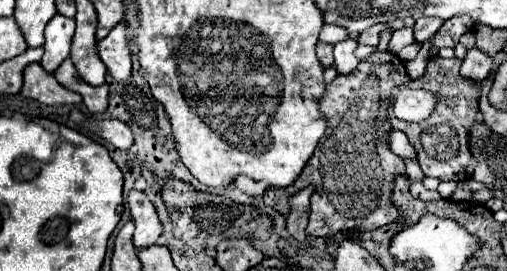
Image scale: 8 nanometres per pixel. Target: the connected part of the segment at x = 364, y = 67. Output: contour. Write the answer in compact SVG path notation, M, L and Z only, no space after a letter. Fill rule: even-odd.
M376 51L370 59L362 61L354 73L336 77L328 87L326 95L320 99L320 109L324 117L328 119L328 129L322 135L322 141L318 143L312 159L308 161L306 169L298 177L298 181L288 189L266 189L264 203L272 209L278 209L280 205L286 205L286 197L294 193L294 189L304 189L308 185L314 185L314 193L310 197L310 215L308 215L308 227L306 233L314 237L332 237L338 231L344 229L360 229L360 231L372 231L382 225L400 221L400 211L392 203L392 187L394 179L398 175L406 173L404 161L392 153L388 145L390 137L390 121L388 121L388 107L390 107L390 95L392 89L408 83L410 77L406 75L404 61L390 53L390 51Z

